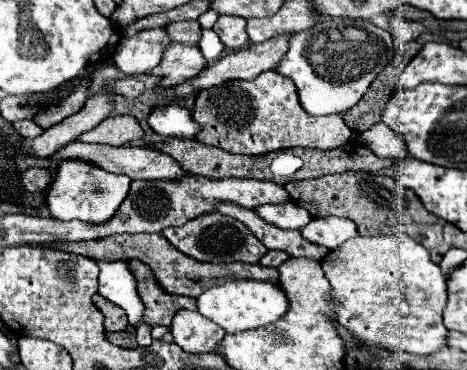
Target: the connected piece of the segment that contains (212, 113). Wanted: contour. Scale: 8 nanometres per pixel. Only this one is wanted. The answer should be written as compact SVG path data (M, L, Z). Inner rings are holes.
M268 70L254 80L234 80L196 96L194 120L202 124L198 140L232 154L260 156L284 148L342 148L354 138L342 116L310 116L298 102L296 86L290 78Z

